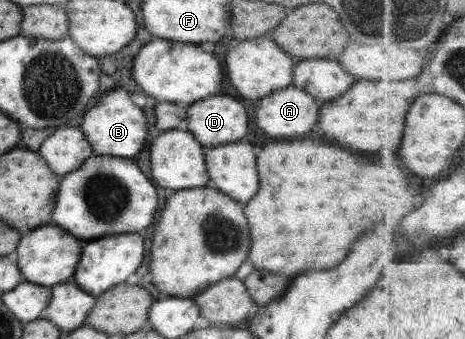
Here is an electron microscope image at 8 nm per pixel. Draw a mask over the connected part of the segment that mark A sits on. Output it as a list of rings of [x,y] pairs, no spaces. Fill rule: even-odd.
[[[283,88],[255,104],[255,126],[267,136],[314,134],[319,102],[296,88]]]

